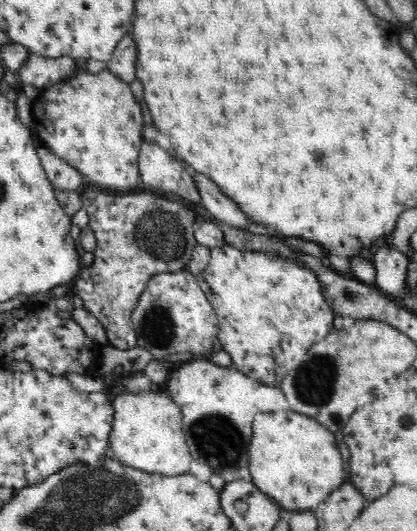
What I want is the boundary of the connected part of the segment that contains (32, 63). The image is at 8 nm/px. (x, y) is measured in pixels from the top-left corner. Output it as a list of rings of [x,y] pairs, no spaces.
[[[33,53],[17,70],[19,84],[31,84],[39,90],[59,81],[67,80],[74,74],[75,61],[69,56],[47,58]]]

